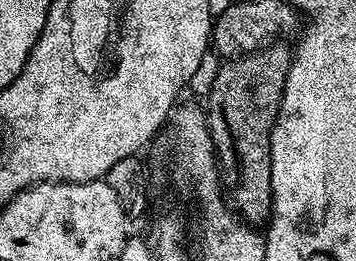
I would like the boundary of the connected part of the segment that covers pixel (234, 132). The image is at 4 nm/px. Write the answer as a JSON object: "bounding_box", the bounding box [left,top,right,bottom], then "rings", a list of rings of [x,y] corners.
{"bounding_box":[204,43,291,227],"rings":[[[270,43],[255,53],[244,53],[219,64],[210,96],[204,101],[225,200],[251,227],[261,226],[270,214],[270,132],[278,114],[291,56],[291,50],[282,43]]]}

